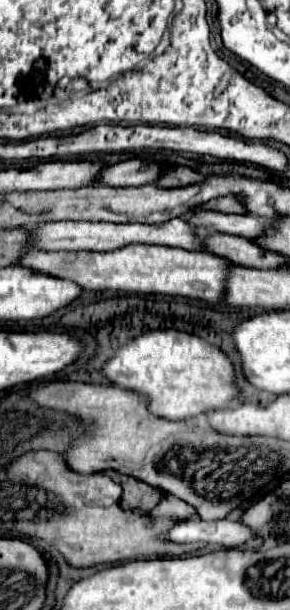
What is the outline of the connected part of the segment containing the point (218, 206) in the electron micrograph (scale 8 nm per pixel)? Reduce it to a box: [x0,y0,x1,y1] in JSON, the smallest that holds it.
[204,196,246,214]

